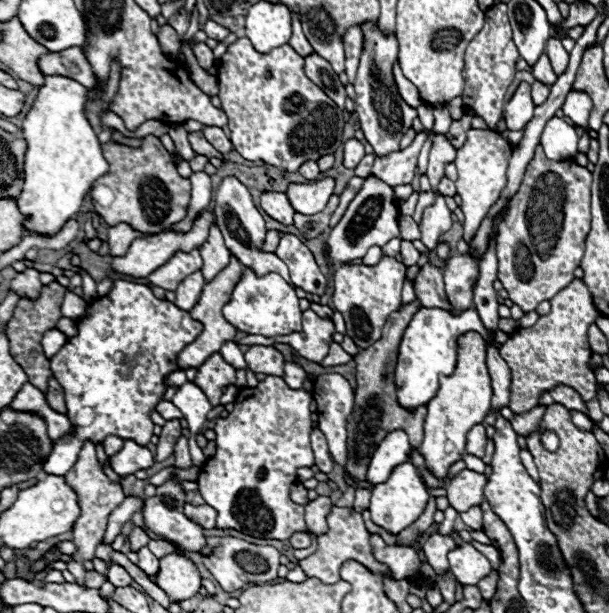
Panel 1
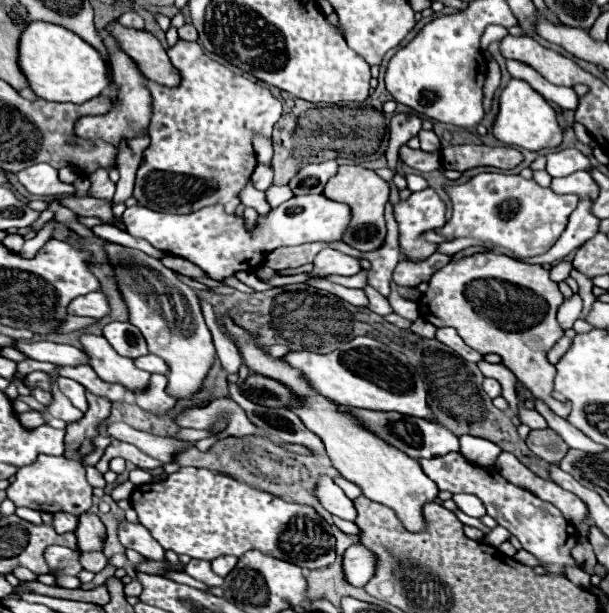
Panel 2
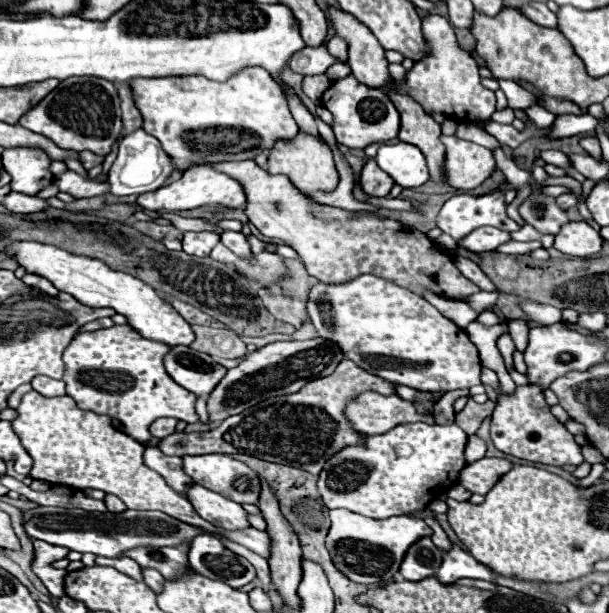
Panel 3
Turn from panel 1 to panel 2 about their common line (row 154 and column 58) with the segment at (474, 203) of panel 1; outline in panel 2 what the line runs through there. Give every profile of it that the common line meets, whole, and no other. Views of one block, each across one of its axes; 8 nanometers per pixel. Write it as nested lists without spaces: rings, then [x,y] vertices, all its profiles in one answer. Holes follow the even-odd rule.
[[[40,454],[34,464],[22,466],[14,478],[14,482],[6,490],[8,498],[16,506],[26,506],[40,512],[68,512],[74,516],[80,516],[82,512],[88,512],[92,506],[92,486],[86,480],[86,470],[76,458],[66,456],[48,456]]]

